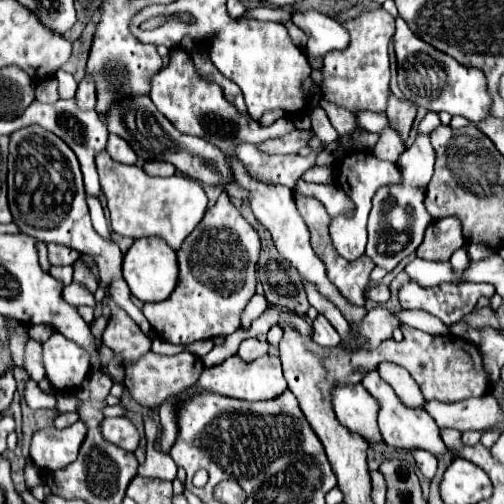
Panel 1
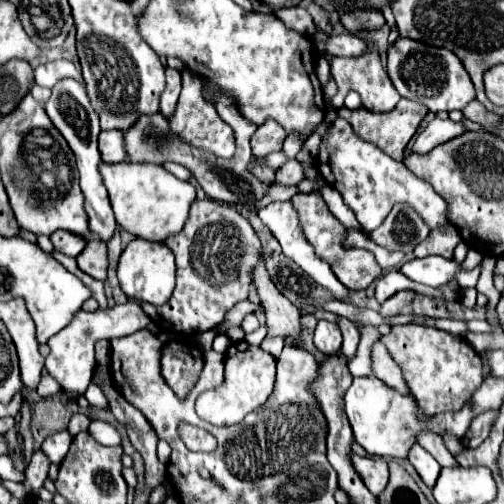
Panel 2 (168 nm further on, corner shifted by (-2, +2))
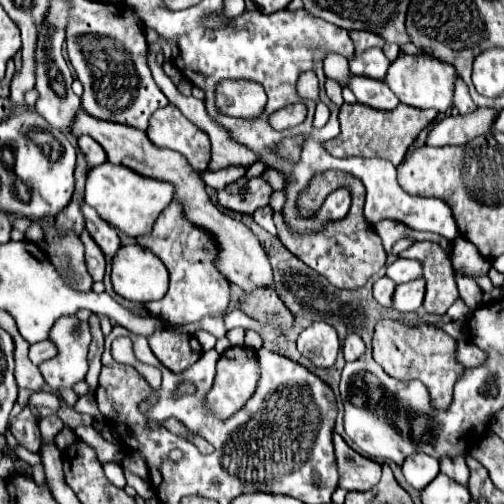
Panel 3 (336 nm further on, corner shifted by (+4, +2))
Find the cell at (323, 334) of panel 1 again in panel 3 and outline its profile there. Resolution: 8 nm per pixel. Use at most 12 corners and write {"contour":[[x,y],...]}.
{"contour":[[313,322],[297,350],[315,366],[333,366],[339,338],[327,322]]}

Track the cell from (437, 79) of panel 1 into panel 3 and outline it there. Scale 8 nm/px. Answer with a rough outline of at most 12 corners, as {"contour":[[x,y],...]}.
{"contour":[[429,54],[389,64],[387,86],[403,104],[447,112],[457,72]]}

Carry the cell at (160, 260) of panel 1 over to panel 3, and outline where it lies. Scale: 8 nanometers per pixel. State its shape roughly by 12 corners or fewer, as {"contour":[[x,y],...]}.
{"contour":[[139,244],[121,246],[111,282],[125,300],[167,294],[165,264]]}

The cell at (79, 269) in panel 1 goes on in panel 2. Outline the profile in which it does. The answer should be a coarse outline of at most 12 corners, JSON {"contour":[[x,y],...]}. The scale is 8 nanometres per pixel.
{"contour":[[89,240],[77,264],[89,276],[107,280],[107,244]]}

